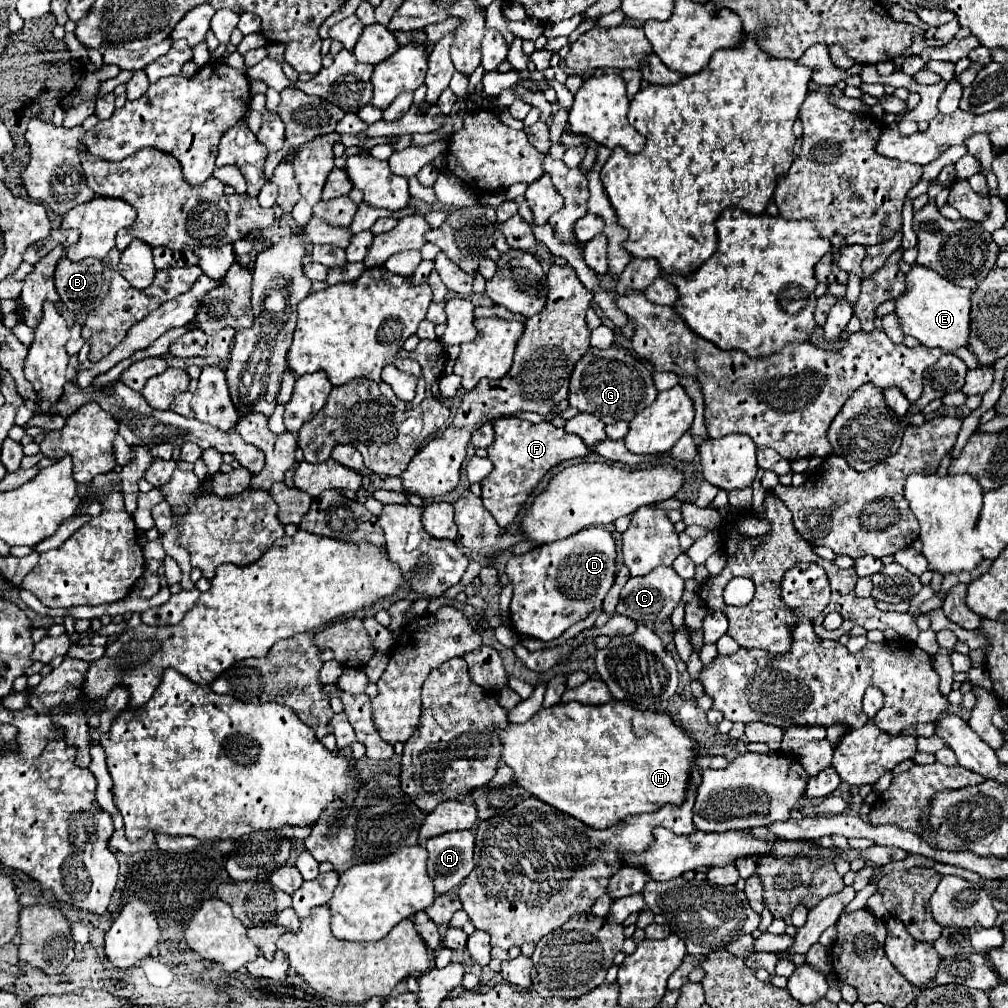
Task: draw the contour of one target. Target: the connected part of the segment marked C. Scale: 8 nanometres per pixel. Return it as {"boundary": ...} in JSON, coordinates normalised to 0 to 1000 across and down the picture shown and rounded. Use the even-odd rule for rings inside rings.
{"boundary":[[[656,562],[656,563],[650,563],[648,567],[644,567],[640,571],[624,573],[624,577],[616,585],[616,595],[612,599],[612,609],[624,611],[632,619],[654,617],[654,615],[660,615],[660,613],[666,611],[668,603],[676,595],[676,589],[678,589],[678,575],[676,575],[676,571],[672,571],[668,563]]]}

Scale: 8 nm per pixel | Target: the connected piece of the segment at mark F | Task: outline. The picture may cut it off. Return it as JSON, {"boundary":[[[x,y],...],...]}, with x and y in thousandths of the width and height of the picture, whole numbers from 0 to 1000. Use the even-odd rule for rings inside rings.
{"boundary":[[[501,413],[493,415],[489,419],[489,425],[491,437],[483,444],[485,456],[489,458],[489,468],[477,476],[477,494],[479,502],[489,510],[493,520],[497,524],[503,524],[511,516],[517,500],[523,496],[527,486],[535,480],[547,462],[557,460],[564,454],[578,454],[584,450],[584,444],[574,433],[563,431],[559,425],[551,425],[547,419],[527,421],[511,413]]]}

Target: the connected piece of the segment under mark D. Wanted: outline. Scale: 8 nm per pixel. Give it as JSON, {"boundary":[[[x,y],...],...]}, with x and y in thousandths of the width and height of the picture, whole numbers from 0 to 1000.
{"boundary":[[[580,524],[561,536],[507,552],[501,560],[501,569],[509,581],[505,603],[509,623],[519,631],[541,637],[557,631],[564,621],[596,603],[600,589],[610,577],[610,562],[612,540],[600,524]]]}

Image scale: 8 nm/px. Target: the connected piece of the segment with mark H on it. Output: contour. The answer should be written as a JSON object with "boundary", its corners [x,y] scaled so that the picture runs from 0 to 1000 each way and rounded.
{"boundary":[[[614,694],[596,700],[563,696],[537,702],[525,716],[505,716],[493,730],[497,730],[499,740],[497,754],[509,764],[513,780],[588,821],[604,821],[622,808],[650,806],[658,798],[676,798],[680,794],[684,764],[689,760],[688,734],[662,708],[638,706]]]}

